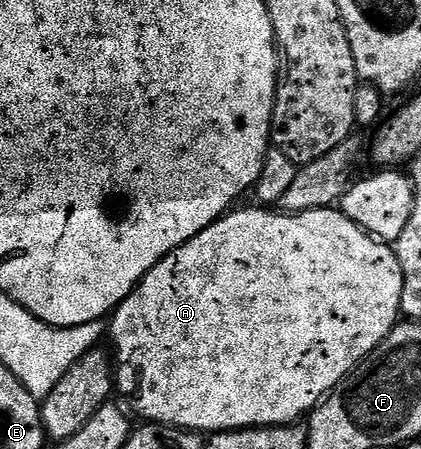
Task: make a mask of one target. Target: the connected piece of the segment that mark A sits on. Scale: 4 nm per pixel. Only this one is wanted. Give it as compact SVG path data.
M260 205L251 206L241 211L229 210L215 223L202 229L202 233L171 251L162 261L158 261L158 265L154 265L154 269L150 269L150 273L146 273L143 281L136 284L134 290L112 312L110 339L112 335L112 343L116 346L114 383L119 394L121 391L132 402L141 420L167 423L169 427L182 427L197 433L241 431L247 427L281 427L287 423L296 423L303 420L321 400L331 395L390 334L401 318L400 302L404 284L402 265L389 244L367 235L339 209L303 211L290 215Z

